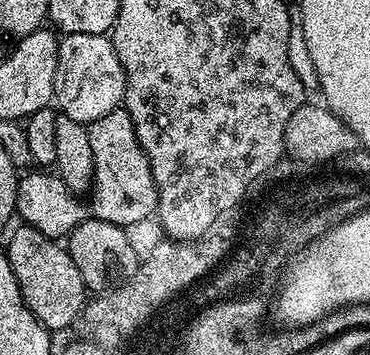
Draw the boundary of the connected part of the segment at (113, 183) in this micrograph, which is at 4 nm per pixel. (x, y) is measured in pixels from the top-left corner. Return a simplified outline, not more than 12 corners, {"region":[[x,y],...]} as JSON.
{"region":[[129,112],[90,123],[94,217],[124,228],[159,193]]}

